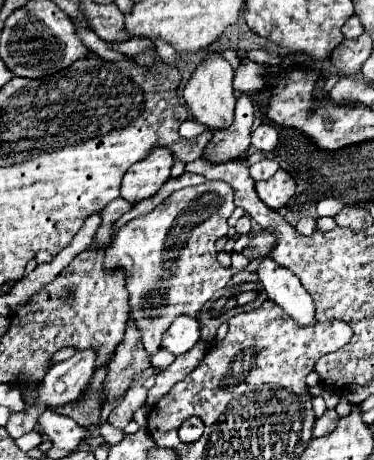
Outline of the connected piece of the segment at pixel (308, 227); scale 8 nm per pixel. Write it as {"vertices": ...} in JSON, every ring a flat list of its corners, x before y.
{"vertices":[[307,216,307,218,301,218,295,228,297,228,299,234,309,236,309,234,313,234,313,232,317,230,317,220,315,220,315,218,309,218,309,216]]}

